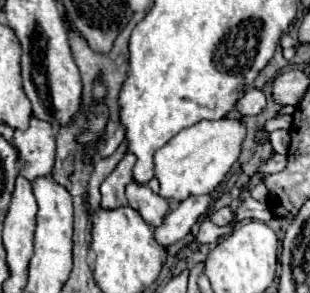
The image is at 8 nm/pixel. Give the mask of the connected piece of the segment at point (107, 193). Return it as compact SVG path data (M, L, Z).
M126 154L120 164L114 168L114 172L102 182L100 190L102 190L102 210L116 210L116 208L122 208L122 206L128 206L128 200L126 200L126 186L130 184L132 180L132 166L134 166L136 158L132 154Z

